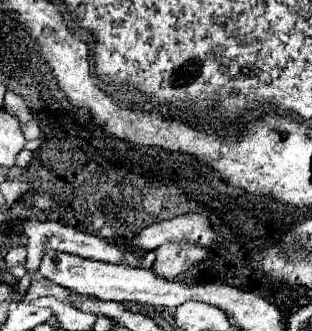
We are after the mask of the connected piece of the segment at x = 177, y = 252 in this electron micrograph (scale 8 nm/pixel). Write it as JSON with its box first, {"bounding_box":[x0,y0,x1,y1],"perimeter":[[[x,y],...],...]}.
{"bounding_box":[154,241,210,279],"perimeter":[[[186,241],[182,243],[168,243],[156,249],[156,261],[154,261],[154,271],[166,279],[174,279],[180,273],[188,271],[196,263],[204,261],[208,257],[210,249],[202,245],[188,245]]]}

